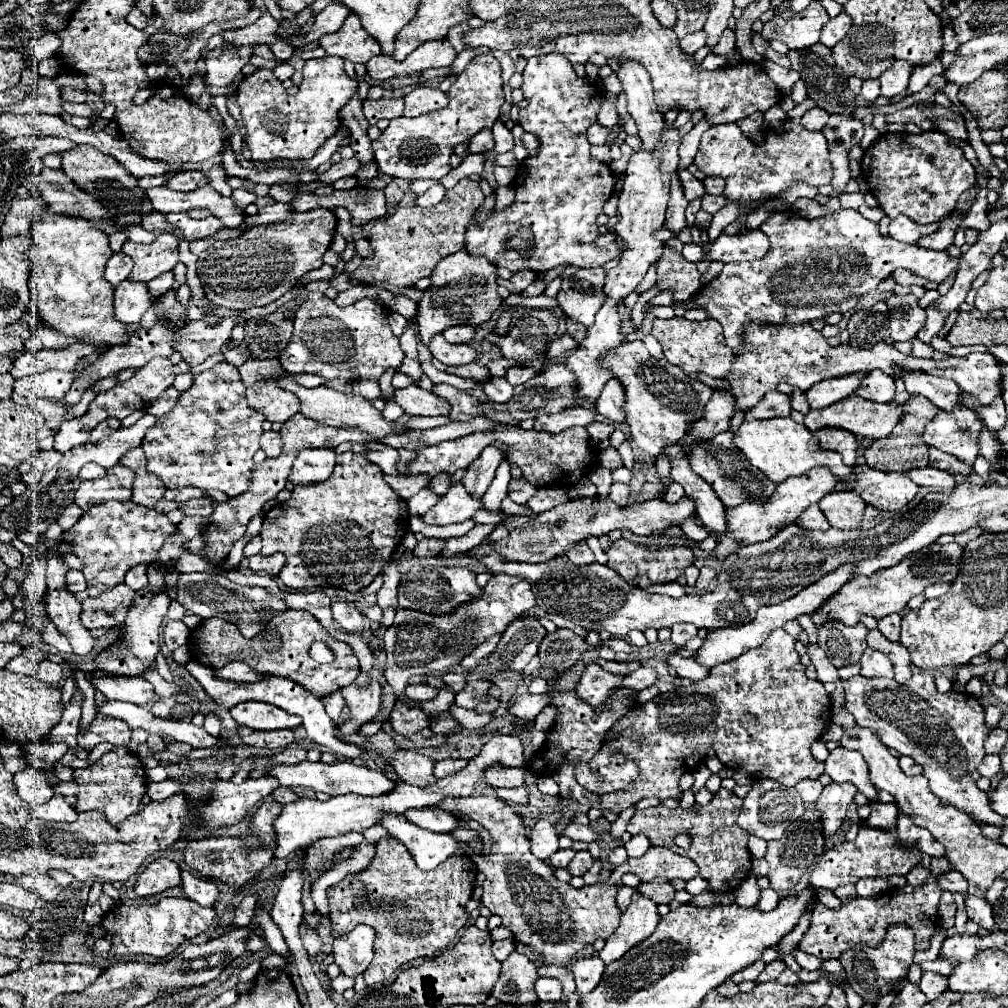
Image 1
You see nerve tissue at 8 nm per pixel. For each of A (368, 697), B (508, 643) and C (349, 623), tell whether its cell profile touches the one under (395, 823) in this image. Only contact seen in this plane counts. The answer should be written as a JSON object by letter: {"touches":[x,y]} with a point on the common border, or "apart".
{"A":"apart","B":"apart","C":"apart"}

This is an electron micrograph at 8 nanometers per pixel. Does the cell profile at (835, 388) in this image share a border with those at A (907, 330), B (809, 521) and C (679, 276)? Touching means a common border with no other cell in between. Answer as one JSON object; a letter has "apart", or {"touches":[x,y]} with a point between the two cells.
{"A":"apart","B":"apart","C":"apart"}

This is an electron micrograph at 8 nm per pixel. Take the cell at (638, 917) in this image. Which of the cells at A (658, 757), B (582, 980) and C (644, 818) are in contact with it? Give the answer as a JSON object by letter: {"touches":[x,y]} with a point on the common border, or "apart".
{"A":"apart","B":{"touches":[601,959]},"C":"apart"}

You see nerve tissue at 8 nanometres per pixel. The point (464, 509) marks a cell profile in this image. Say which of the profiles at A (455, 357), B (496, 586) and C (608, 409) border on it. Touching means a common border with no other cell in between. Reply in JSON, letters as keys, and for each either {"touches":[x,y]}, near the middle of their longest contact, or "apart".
{"A":"apart","B":"apart","C":"apart"}

